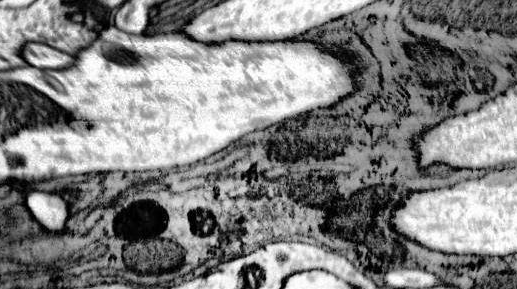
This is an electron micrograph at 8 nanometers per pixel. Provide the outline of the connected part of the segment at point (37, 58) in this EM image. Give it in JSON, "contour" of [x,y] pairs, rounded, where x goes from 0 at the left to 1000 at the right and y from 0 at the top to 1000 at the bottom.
{"contour":[[[50,156],[46,204],[74,239],[128,239],[143,225],[143,190],[89,156]]]}

